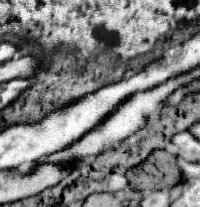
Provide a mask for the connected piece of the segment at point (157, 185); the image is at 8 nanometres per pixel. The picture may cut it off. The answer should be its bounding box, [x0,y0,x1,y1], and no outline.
[128,151,182,191]

